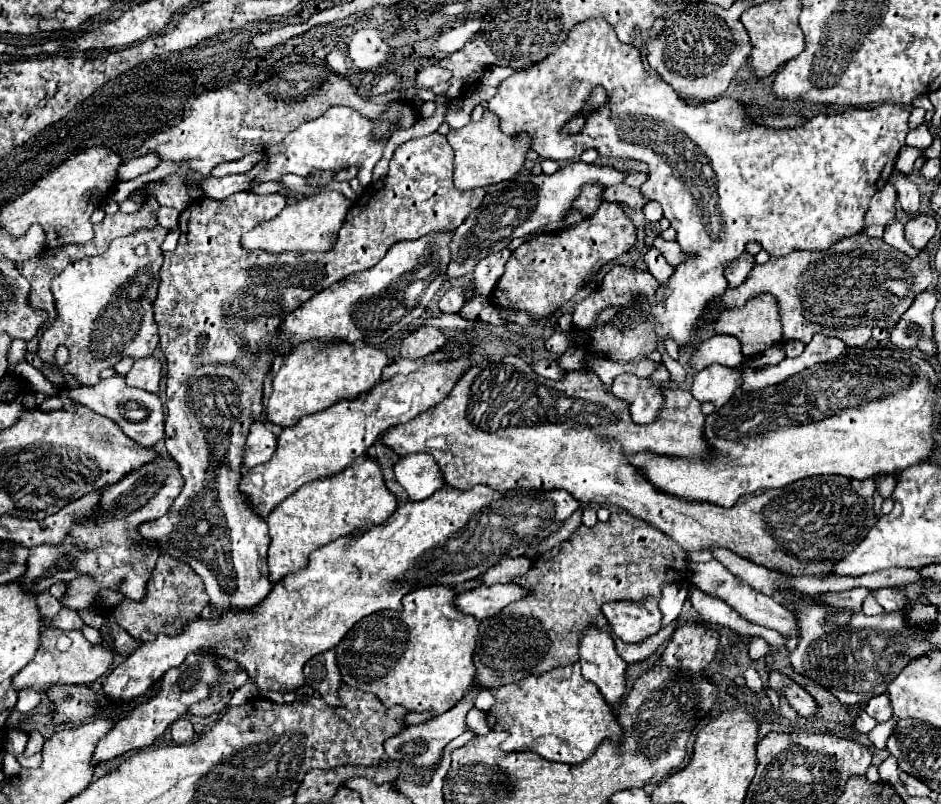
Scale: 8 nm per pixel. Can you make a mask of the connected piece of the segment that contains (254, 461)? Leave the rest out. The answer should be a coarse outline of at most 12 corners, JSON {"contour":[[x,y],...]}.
{"contour":[[261,421],[251,425],[245,467],[261,465],[275,451],[277,437]]}

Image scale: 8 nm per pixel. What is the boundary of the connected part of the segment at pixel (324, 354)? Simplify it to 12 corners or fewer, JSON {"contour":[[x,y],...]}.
{"contour":[[299,345],[273,377],[267,421],[295,425],[381,381],[371,345]]}

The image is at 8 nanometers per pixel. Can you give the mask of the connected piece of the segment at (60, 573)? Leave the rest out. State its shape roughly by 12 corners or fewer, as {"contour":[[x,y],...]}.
{"contour":[[167,453],[101,493],[61,545],[31,549],[23,589],[89,575],[143,599],[183,477]]}

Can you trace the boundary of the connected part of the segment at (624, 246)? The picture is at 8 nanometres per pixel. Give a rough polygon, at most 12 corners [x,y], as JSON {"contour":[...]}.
{"contour":[[603,201],[515,249],[489,301],[543,319],[633,249]]}

